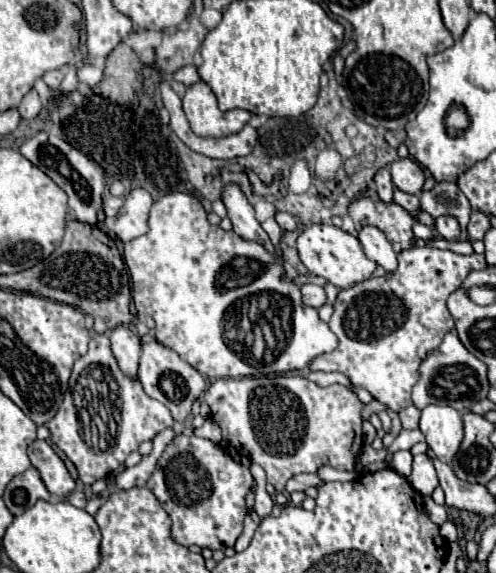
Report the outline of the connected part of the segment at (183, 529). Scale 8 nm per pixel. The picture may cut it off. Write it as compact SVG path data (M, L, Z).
M176 435L148 479L148 489L172 519L172 539L184 547L198 545L212 551L234 547L248 513L244 497L252 485L254 479L246 467L234 461L220 445L196 435Z

